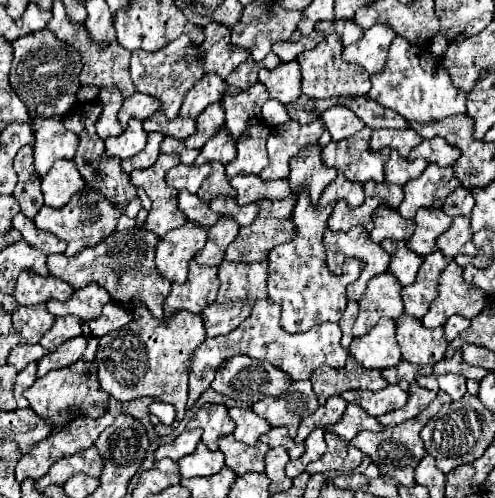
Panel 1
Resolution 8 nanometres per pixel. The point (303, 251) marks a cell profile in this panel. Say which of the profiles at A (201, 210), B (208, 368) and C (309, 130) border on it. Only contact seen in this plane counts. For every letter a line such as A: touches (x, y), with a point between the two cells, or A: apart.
A: apart
B: touches (288, 331)
C: apart

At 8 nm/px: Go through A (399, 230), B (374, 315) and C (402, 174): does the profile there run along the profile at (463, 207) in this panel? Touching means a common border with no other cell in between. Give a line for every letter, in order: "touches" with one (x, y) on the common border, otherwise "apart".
A: apart
B: apart
C: apart

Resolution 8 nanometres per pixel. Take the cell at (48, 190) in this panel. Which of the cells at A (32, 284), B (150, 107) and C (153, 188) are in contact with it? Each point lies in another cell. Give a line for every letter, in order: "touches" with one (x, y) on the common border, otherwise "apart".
A: apart
B: apart
C: apart

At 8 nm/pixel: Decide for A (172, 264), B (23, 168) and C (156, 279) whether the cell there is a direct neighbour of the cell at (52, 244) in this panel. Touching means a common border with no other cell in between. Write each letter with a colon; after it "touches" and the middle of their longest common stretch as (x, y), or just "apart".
A: apart
B: touches (26, 215)
C: touches (56, 253)

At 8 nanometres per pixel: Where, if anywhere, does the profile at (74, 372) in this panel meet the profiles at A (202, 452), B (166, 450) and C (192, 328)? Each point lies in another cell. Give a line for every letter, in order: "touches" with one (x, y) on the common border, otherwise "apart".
A: apart
B: apart
C: touches (99, 380)

